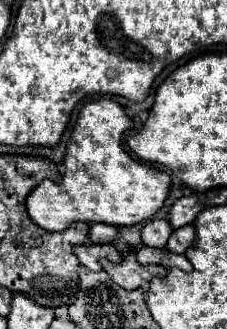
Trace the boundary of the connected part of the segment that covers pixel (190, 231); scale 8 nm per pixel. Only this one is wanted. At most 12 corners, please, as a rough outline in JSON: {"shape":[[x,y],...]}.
{"shape":[[184,226],[172,232],[168,250],[184,254],[196,242],[196,228]]}

